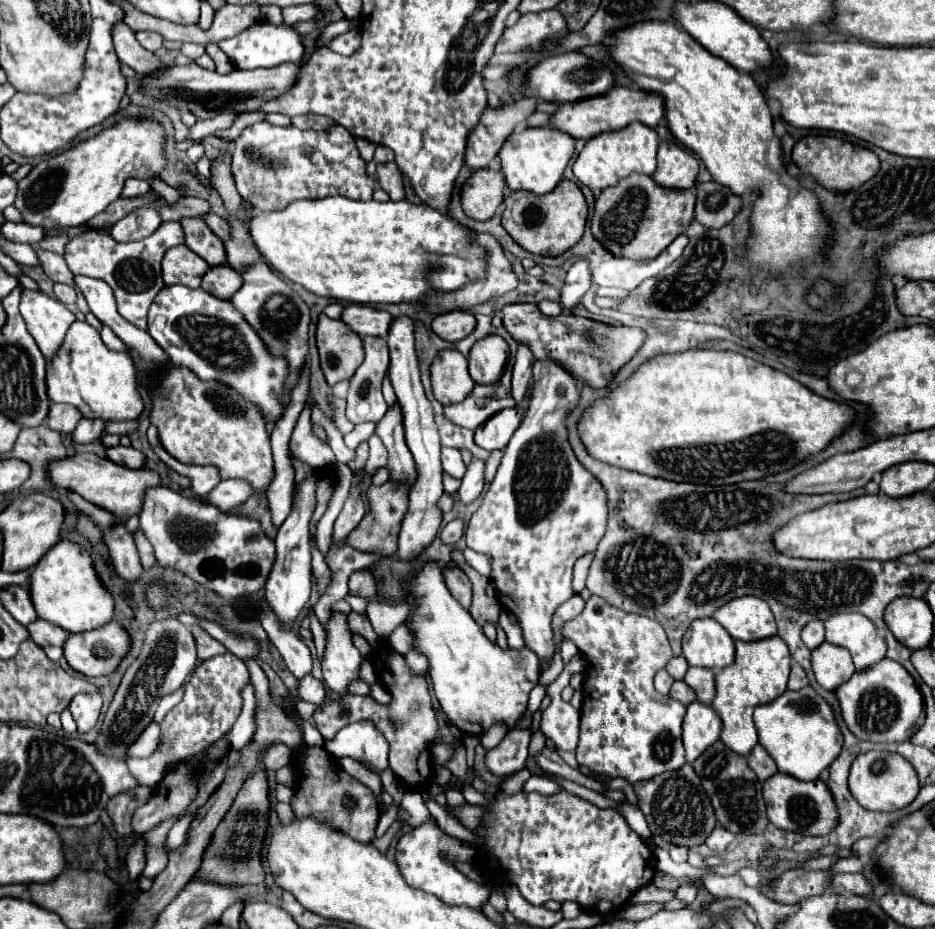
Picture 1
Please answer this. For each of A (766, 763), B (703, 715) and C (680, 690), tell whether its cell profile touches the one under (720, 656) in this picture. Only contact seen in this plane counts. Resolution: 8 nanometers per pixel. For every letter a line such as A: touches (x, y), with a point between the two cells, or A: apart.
A: apart
B: apart
C: apart

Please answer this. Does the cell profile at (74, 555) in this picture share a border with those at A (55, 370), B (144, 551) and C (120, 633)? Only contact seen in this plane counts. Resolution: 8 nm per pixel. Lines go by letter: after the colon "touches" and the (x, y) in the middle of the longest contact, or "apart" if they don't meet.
A: apart
B: apart
C: touches (91, 629)

